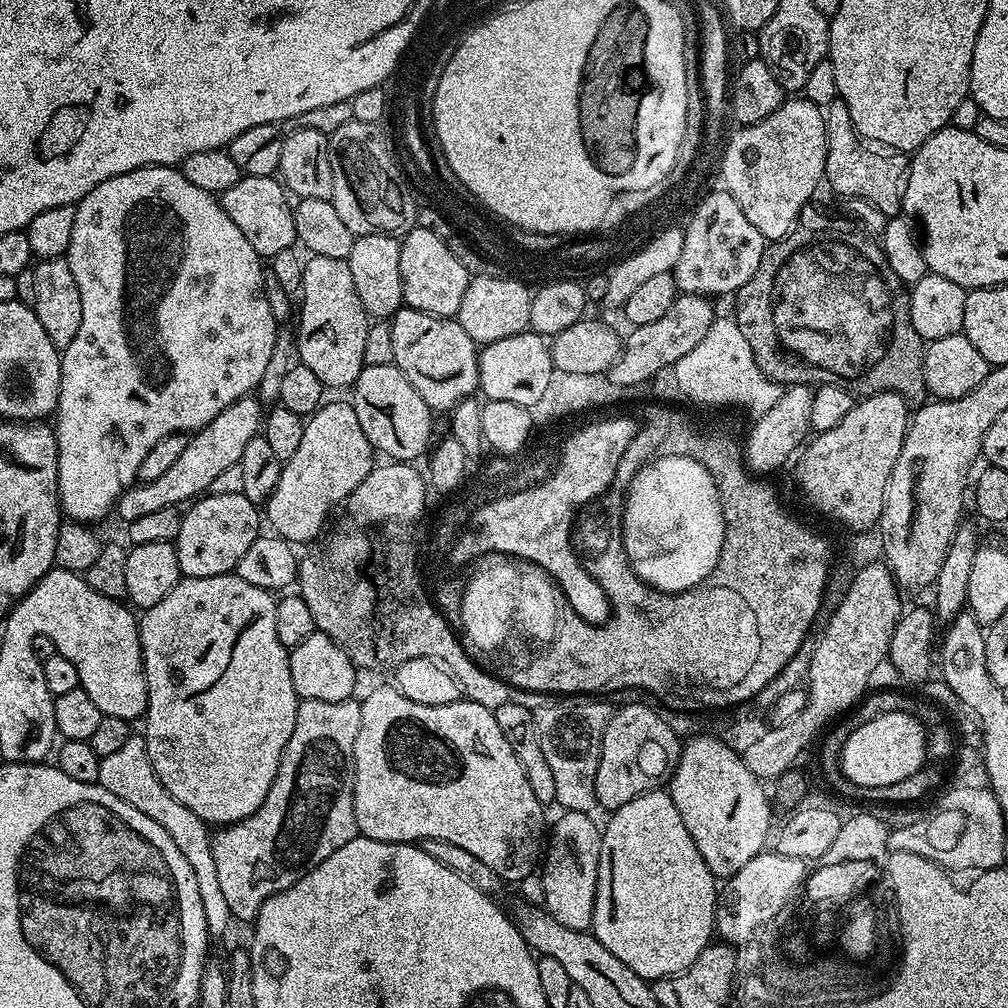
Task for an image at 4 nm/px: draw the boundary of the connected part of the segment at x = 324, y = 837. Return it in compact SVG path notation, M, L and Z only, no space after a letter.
M349 698L342 702L300 700L296 705L294 734L290 734L290 742L286 742L278 774L262 806L245 820L221 827L217 831L220 833L212 836L218 883L237 921L255 921L266 898L294 886L309 868L326 862L334 850L342 850L346 842L358 835L354 818L354 742L358 738L358 726L362 726L359 699Z

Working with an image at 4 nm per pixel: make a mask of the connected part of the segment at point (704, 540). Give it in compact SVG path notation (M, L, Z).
M672 456L668 458L656 459L640 468L638 474L634 476L628 485L624 499L624 510L621 513L621 536L623 538L623 546L630 550L630 556L636 564L636 568L650 578L654 584L660 584L664 588L682 588L688 586L692 582L696 582L700 576L704 576L708 572L708 568L716 568L717 562L720 560L721 548L725 536L725 518L723 518L723 510L721 508L720 498L718 498L717 484L710 477L709 472L704 466L690 458Z

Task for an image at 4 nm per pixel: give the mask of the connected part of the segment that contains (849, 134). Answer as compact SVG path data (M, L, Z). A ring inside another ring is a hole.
M837 98L830 102L824 112L824 125L828 149L826 150L826 166L824 180L838 195L843 198L865 200L870 206L878 206L882 214L899 217L904 206L904 191L908 181L909 157L903 152L893 151L888 156L879 156L861 137L856 134L856 127L850 118L850 110L846 110L846 102Z

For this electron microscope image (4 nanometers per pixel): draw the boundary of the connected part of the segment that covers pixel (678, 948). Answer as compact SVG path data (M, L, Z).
M643 792L640 799L615 809L609 815L612 817L608 825L603 825L599 871L612 880L599 881L590 929L614 958L626 962L634 974L649 982L685 972L694 958L713 943L718 895L717 877L706 866L702 854L698 854L698 846L694 846L694 838L690 838L690 830L686 830L678 806L674 806L671 798L663 800L655 796L652 792Z

